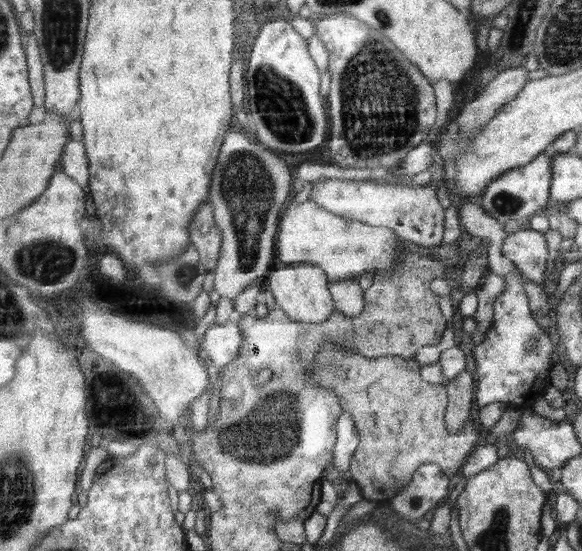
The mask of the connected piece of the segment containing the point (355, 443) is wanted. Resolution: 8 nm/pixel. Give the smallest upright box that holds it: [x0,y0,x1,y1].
[335,411,361,481]

